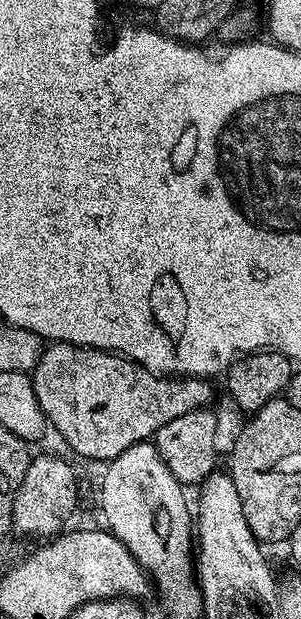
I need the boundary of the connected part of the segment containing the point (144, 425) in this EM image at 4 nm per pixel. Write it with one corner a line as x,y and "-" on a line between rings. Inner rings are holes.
57,343
45,346
36,368
30,372
34,393
38,393
38,405
48,418
51,430
64,438
64,443
76,455
84,459
107,461
118,457
130,445
151,440
162,425
182,417
182,413
207,408
212,399
211,382
191,377
165,377
147,371
132,359
100,351
97,347
79,347
73,343

